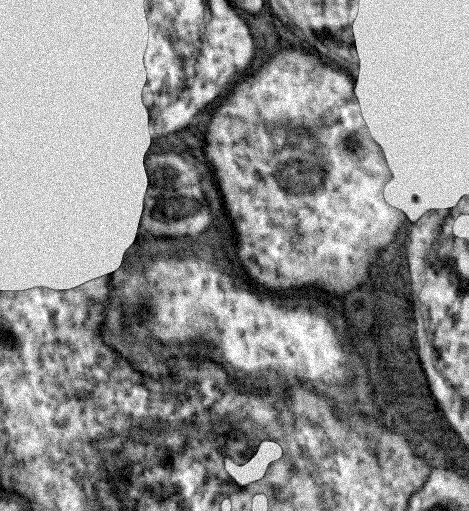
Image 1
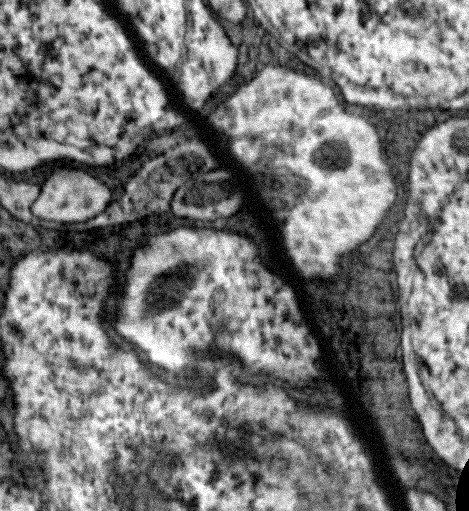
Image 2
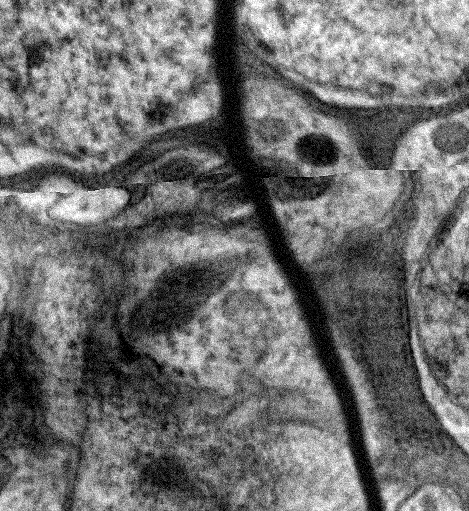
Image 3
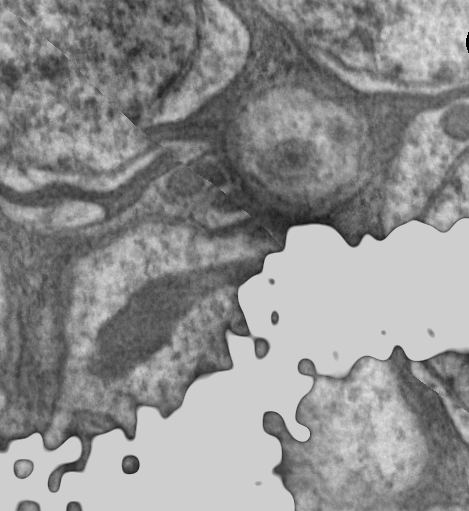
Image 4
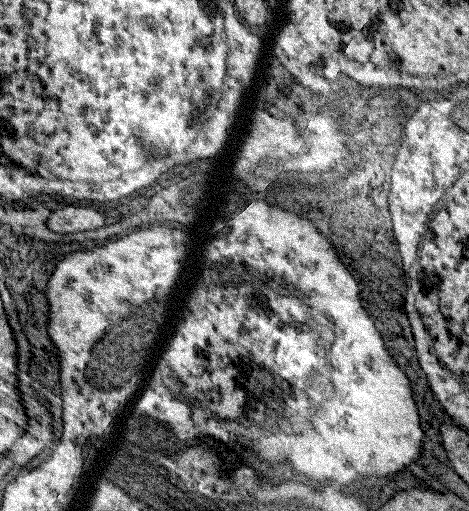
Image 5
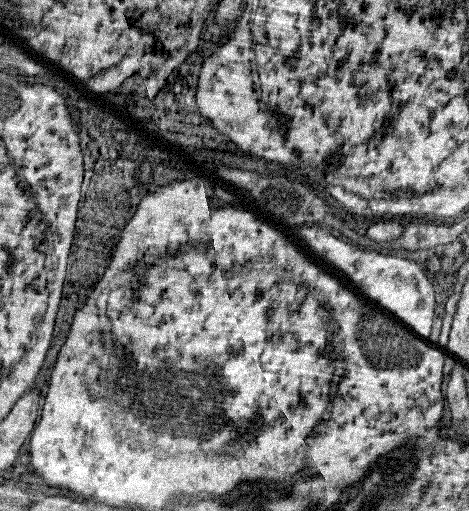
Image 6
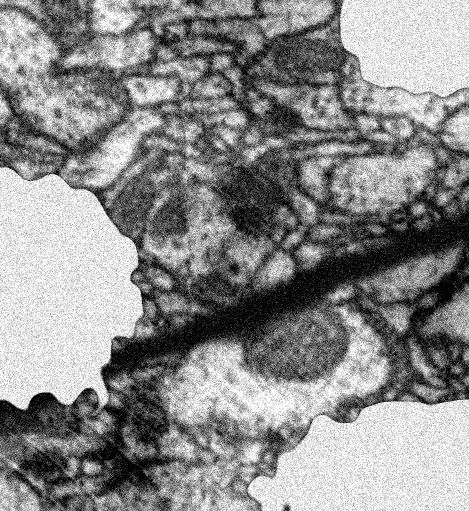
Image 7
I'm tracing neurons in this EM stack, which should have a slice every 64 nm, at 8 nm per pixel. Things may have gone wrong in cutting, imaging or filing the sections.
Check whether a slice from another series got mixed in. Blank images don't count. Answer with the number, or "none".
7

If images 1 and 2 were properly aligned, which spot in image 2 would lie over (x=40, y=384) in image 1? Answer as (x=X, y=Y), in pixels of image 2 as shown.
(x=51, y=378)

